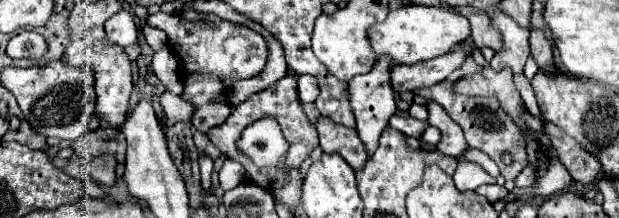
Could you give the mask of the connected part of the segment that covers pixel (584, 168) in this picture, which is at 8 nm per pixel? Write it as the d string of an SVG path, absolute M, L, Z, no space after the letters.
M544 122L544 128L546 136L552 142L552 148L558 154L558 160L566 166L574 180L588 186L600 176L600 162L592 154L588 154L574 138L566 136L558 126L550 122Z

